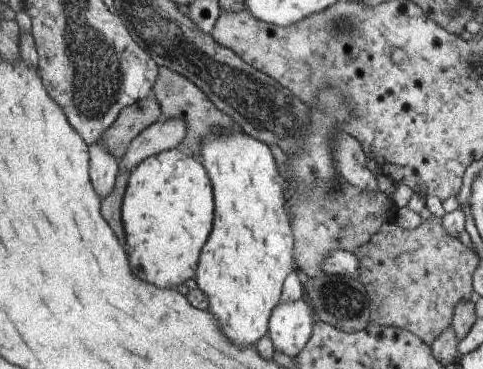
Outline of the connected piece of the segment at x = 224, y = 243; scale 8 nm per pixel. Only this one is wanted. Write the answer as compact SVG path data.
M242 129L229 134L210 134L204 142L201 143L201 155L197 158L204 165L209 172L210 179L213 183L215 193L215 221L213 223L213 233L209 237L209 242L203 247L201 253L199 268L194 279L198 287L210 298L210 310L225 331L225 334L238 345L246 343L246 345L258 343L266 334L269 333L269 323L274 309L282 302L283 290L285 281L289 275L294 272L294 258L295 258L295 233L292 231L291 221L288 221L288 213L286 213L289 201L284 201L284 177L278 169L278 163L274 159L274 153L270 149L270 144L264 143L250 134L247 134Z

